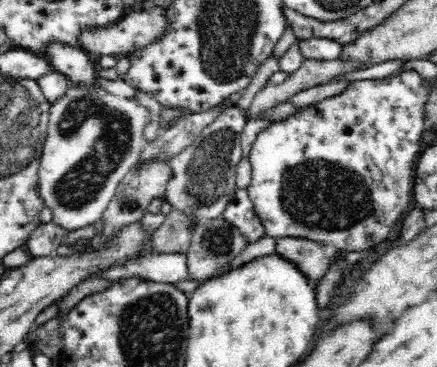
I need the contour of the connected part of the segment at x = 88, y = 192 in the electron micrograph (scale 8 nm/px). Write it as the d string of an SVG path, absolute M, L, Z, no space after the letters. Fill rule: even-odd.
M100 82L80 86L72 83L66 93L53 101L48 119L48 131L42 155L40 155L39 193L46 201L46 207L53 211L53 221L67 232L84 228L101 219L107 205L116 194L118 185L137 165L146 147L144 131L152 123L152 111L134 97L114 95Z

